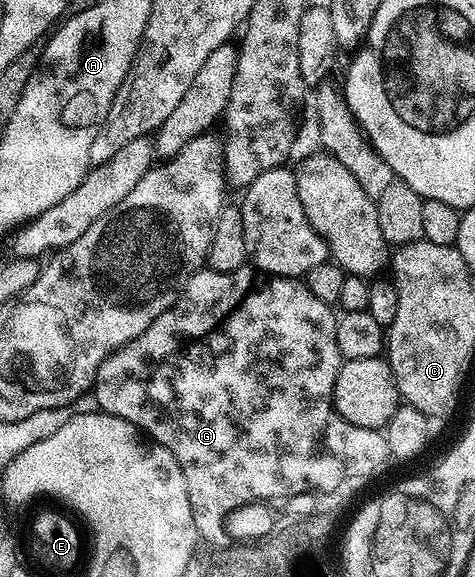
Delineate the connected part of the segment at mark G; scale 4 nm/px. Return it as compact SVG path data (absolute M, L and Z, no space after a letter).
M246 266L239 270L231 270L230 272L210 272L202 270L194 272L188 280L185 281L184 288L181 289L181 295L177 297L177 301L171 305L163 314L159 314L159 318L155 318L155 322L151 322L151 326L147 326L147 330L143 330L143 334L139 334L139 338L135 338L131 342L127 342L122 348L116 348L115 351L107 359L102 362L97 371L97 377L93 380L91 395L96 398L98 409L112 416L123 418L127 422L131 422L135 427L140 428L142 433L154 444L161 444L167 450L171 450L171 454L175 458L175 462L179 462L179 470L183 474L183 482L187 482L187 498L191 502L191 514L195 522L195 530L203 531L209 540L216 541L216 544L223 543L225 531L224 516L229 514L231 510L237 507L243 507L245 504L255 502L270 502L269 500L281 500L286 498L298 498L308 493L315 492L333 492L348 476L373 476L385 463L390 463L391 457L389 447L387 446L387 438L384 431L376 428L364 428L363 426L355 426L351 422L347 422L347 418L343 418L337 412L337 407L333 404L333 391L335 390L335 378L339 374L342 366L342 358L339 354L339 342L335 342L335 326L337 325L338 313L332 307L323 302L319 302L319 298L315 298L315 294L311 294L311 290L300 279L292 276L270 276L264 272L258 272L252 266Z

